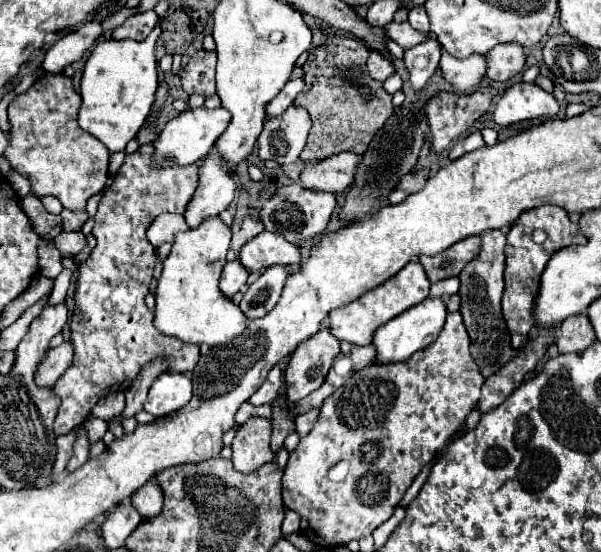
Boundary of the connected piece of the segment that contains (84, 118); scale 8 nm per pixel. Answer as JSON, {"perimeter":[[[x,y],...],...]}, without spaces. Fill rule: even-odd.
{"perimeter":[[[159,21],[153,32],[143,40],[105,40],[99,42],[83,68],[81,76],[81,96],[83,104],[79,108],[79,126],[97,136],[107,150],[121,152],[125,150],[127,142],[135,138],[137,130],[143,126],[151,104],[153,94],[157,90],[157,58],[153,54],[155,42],[161,34],[161,22]]]}

